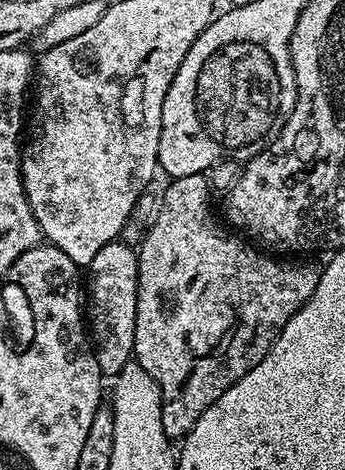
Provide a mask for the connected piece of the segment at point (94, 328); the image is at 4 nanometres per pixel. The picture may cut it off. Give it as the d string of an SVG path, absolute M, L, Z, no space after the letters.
M118 240L107 243L89 266L89 290L85 318L98 368L105 378L114 378L132 361L136 334L136 288L139 279L138 253Z

